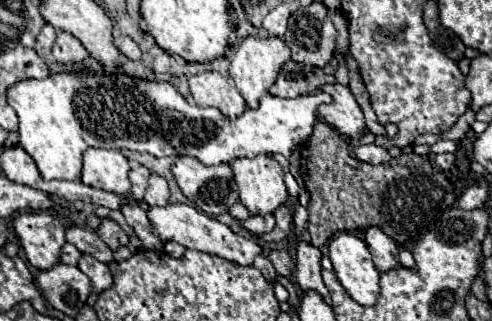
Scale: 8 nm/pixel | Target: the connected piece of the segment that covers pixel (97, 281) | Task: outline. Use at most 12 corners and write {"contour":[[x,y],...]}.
{"contour":[[90,254],[78,268],[86,272],[96,294],[112,286],[110,268]]}

